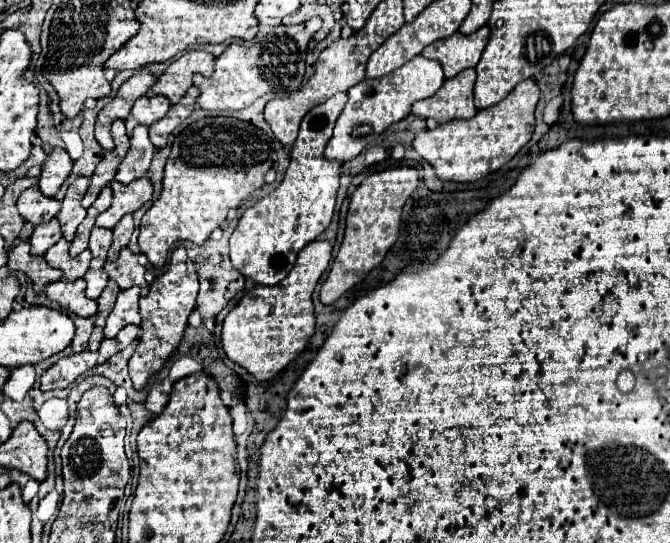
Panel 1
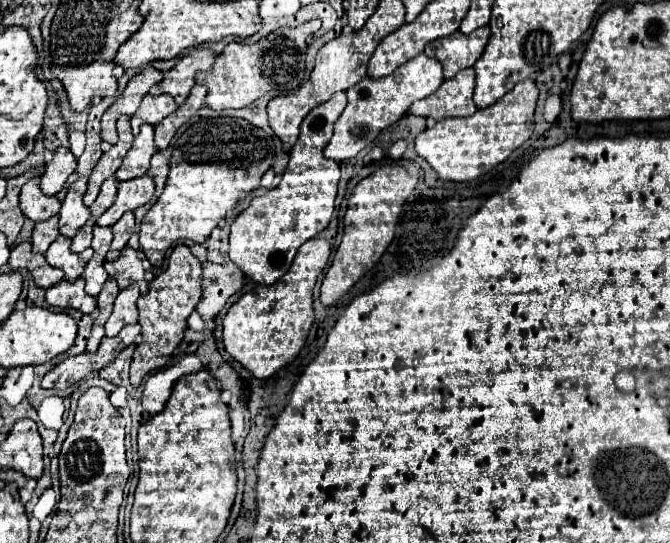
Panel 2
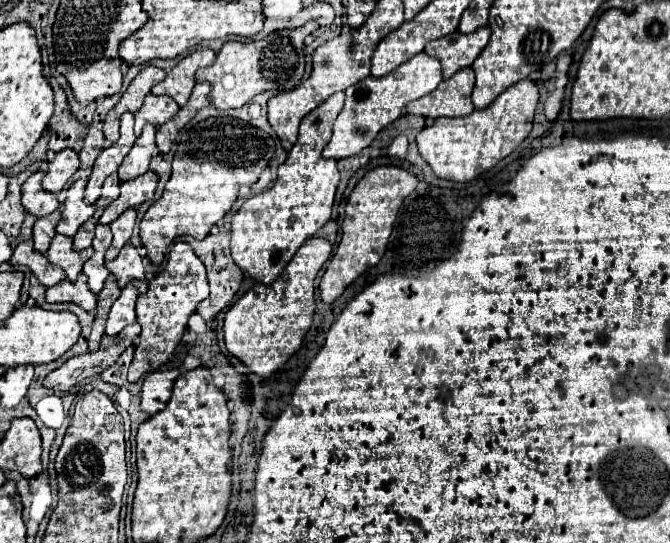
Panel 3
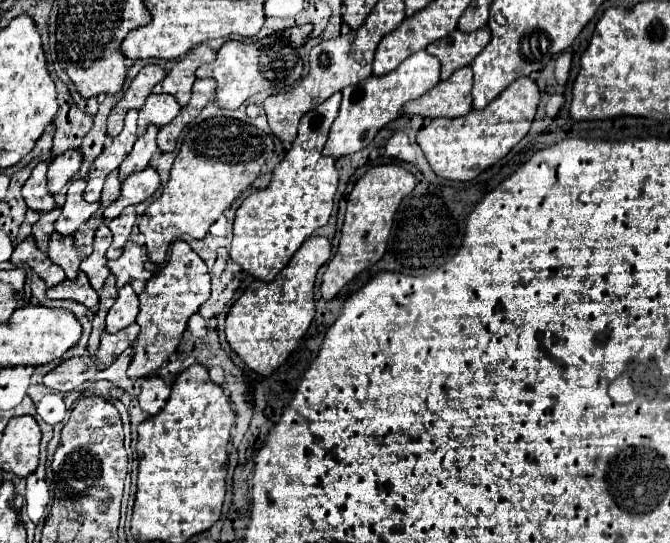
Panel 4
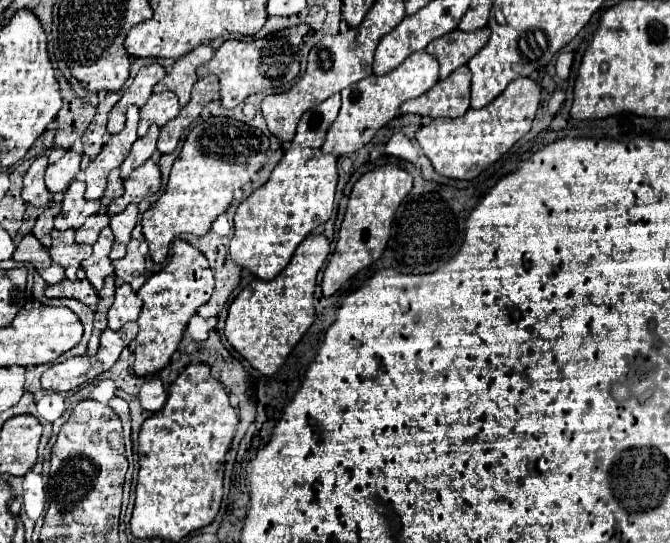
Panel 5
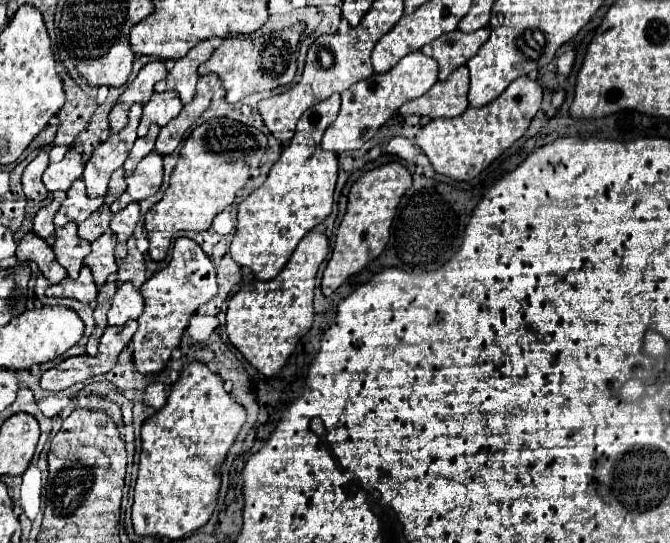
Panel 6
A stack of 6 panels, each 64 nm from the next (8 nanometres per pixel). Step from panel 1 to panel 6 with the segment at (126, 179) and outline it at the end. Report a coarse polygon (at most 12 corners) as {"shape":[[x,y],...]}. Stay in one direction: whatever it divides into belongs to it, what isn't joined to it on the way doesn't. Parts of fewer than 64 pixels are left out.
{"shape":[[152,124],[144,138],[138,138],[122,166],[126,176],[154,150],[160,126]]}

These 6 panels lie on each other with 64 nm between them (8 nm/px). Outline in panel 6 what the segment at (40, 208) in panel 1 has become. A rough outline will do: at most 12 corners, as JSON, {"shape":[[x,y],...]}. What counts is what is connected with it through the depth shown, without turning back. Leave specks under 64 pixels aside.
{"shape":[[44,150],[26,166],[22,174],[24,196],[44,200],[48,190],[42,174],[48,166]]}

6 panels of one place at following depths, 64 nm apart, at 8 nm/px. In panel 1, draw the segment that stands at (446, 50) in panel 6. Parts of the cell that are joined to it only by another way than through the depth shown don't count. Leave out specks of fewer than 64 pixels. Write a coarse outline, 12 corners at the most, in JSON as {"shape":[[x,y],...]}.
{"shape":[[488,26],[468,36],[456,32],[428,44],[422,56],[440,62],[454,78],[478,64]]}

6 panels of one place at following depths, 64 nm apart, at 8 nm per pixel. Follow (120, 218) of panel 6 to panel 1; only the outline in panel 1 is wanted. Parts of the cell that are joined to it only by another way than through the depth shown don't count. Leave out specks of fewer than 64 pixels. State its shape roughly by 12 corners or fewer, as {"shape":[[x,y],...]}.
{"shape":[[132,214],[114,226],[114,242],[108,260],[116,260],[118,252],[128,244],[134,222]]}

